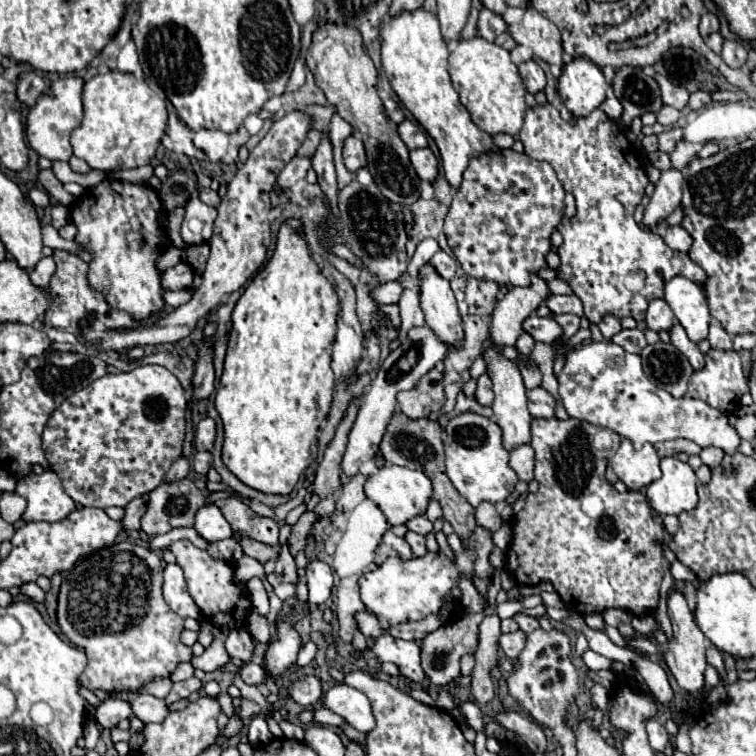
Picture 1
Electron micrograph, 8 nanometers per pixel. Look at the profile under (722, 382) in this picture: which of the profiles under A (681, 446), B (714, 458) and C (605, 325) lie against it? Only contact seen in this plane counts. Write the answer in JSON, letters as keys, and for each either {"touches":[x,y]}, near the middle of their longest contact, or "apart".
{"A":"apart","B":"apart","C":"apart"}

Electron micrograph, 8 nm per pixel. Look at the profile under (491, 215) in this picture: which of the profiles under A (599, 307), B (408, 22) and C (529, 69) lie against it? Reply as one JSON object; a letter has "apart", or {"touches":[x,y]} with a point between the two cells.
{"A":{"touches":[550,165]},"B":{"touches":[468,164]},"C":"apart"}

